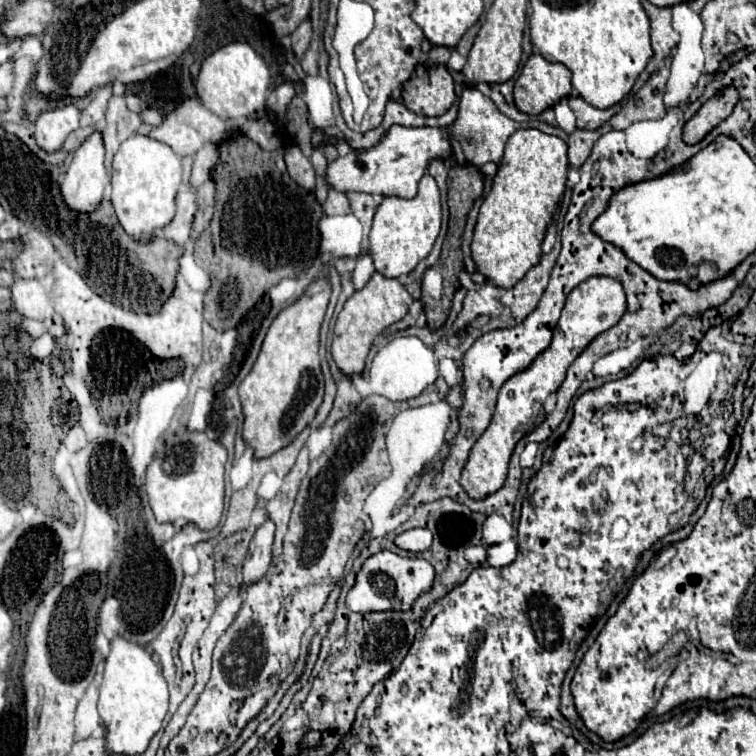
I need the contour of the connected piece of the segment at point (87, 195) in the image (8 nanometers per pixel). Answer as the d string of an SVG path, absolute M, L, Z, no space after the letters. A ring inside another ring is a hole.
M94 131L74 151L70 167L60 181L60 189L68 207L76 211L92 211L92 207L100 203L104 187L110 179L104 161L106 149L102 143L102 133Z

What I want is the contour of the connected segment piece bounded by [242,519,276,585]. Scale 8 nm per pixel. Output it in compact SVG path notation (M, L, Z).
M264 519L264 523L258 525L258 529L250 541L250 549L248 549L248 555L244 561L244 569L242 569L244 583L252 585L252 583L256 583L256 579L262 579L264 573L268 571L268 567L272 563L274 531L276 531L276 525L272 519Z

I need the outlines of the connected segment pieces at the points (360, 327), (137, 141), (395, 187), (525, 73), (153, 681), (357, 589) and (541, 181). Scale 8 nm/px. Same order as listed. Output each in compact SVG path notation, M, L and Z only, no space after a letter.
M374 273L370 281L364 285L364 289L354 291L354 295L344 303L342 311L338 313L332 339L332 357L336 365L346 375L360 373L364 369L364 361L368 357L374 337L380 335L392 323L400 321L408 313L410 305L412 305L412 295L396 279L388 279L380 273Z
M148 135L128 137L112 161L112 205L120 225L136 239L148 239L152 231L172 221L176 213L176 191L182 181L182 163L166 143Z
M392 125L378 145L364 151L350 151L344 157L328 161L326 183L336 191L360 191L370 195L396 195L410 199L418 191L418 181L426 173L426 165L432 159L450 157L452 145L444 139L444 129L440 127L402 127Z
M532 53L514 83L514 103L522 113L538 115L572 91L572 73L562 63L550 63Z
M120 635L112 639L100 685L98 713L106 725L106 747L112 753L136 755L146 751L152 735L160 731L162 719L168 713L166 679L146 645L128 641Z
M388 549L370 555L356 575L356 583L346 595L346 605L356 613L370 611L408 611L416 597L432 589L434 567L422 557L400 557Z
M520 129L508 139L492 189L480 205L472 237L472 259L488 281L498 287L512 287L540 259L544 233L566 187L566 171L566 143L560 137L538 129Z

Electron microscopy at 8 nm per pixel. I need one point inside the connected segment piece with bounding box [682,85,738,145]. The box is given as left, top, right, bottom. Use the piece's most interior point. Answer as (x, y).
(718, 107)

